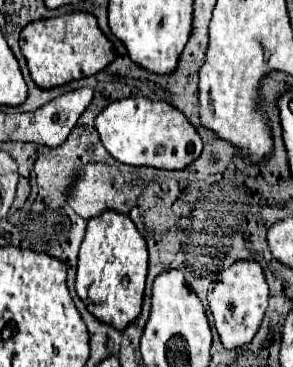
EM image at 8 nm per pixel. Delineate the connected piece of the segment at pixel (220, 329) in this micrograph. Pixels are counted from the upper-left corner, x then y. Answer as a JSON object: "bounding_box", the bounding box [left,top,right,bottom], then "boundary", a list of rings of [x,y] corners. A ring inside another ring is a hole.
{"bounding_box":[209,261,267,349],"boundary":[[[237,261],[223,273],[219,273],[217,281],[213,281],[209,289],[209,309],[215,319],[215,329],[221,337],[225,349],[237,349],[239,345],[247,345],[253,341],[259,325],[263,321],[263,313],[267,311],[267,283],[259,263],[255,261]]]}

